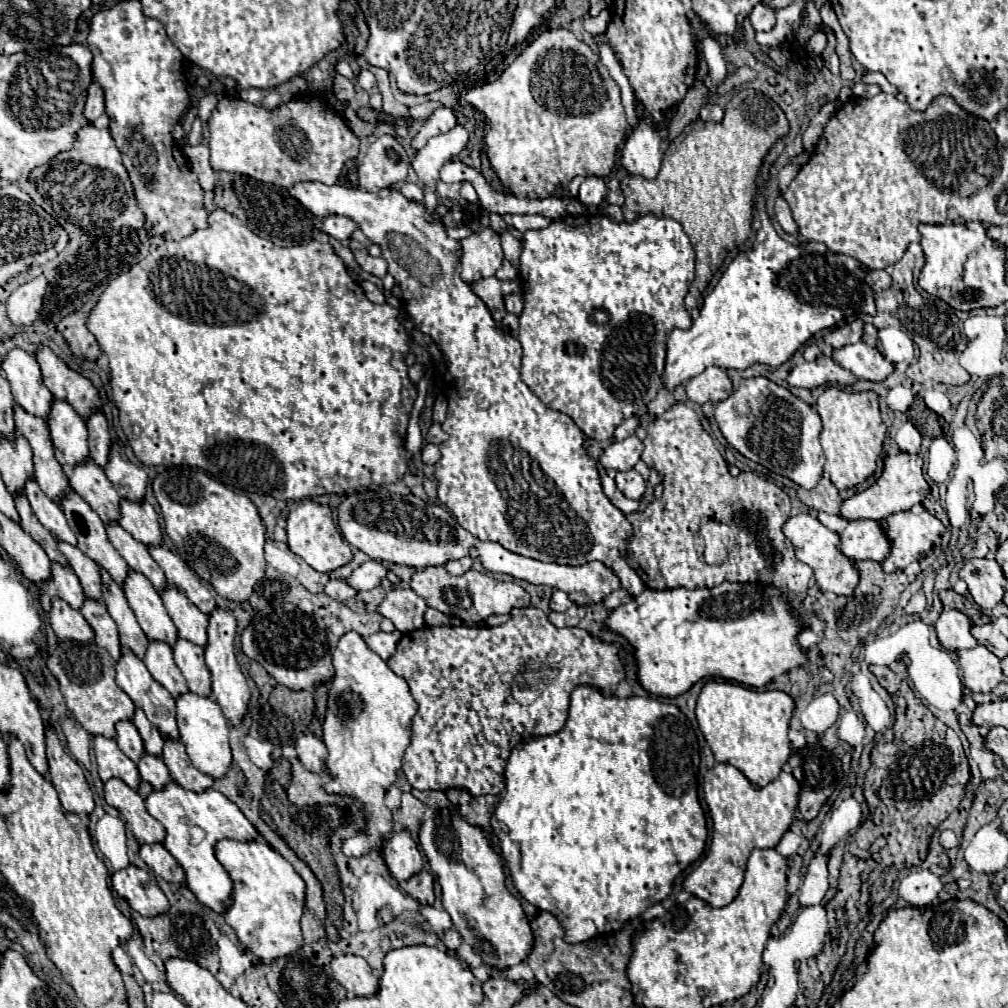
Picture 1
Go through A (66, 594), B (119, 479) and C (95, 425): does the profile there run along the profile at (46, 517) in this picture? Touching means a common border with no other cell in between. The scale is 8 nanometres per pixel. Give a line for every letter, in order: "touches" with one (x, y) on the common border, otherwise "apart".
A: apart
B: apart
C: apart

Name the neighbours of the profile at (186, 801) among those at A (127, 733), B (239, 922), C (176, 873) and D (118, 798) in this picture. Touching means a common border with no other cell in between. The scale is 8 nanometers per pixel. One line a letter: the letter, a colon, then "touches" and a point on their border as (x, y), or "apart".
A: apart
B: touches (226, 869)
C: touches (177, 861)
D: touches (155, 819)

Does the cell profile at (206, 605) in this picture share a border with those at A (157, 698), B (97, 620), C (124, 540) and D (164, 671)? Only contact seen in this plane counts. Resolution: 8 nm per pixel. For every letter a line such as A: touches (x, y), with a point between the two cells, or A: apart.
A: apart
B: apart
C: touches (157, 565)
D: apart

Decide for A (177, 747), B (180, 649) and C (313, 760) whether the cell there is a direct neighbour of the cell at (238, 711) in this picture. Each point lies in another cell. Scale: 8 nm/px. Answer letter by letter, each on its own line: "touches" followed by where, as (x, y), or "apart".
A: apart
B: touches (209, 671)
C: apart

